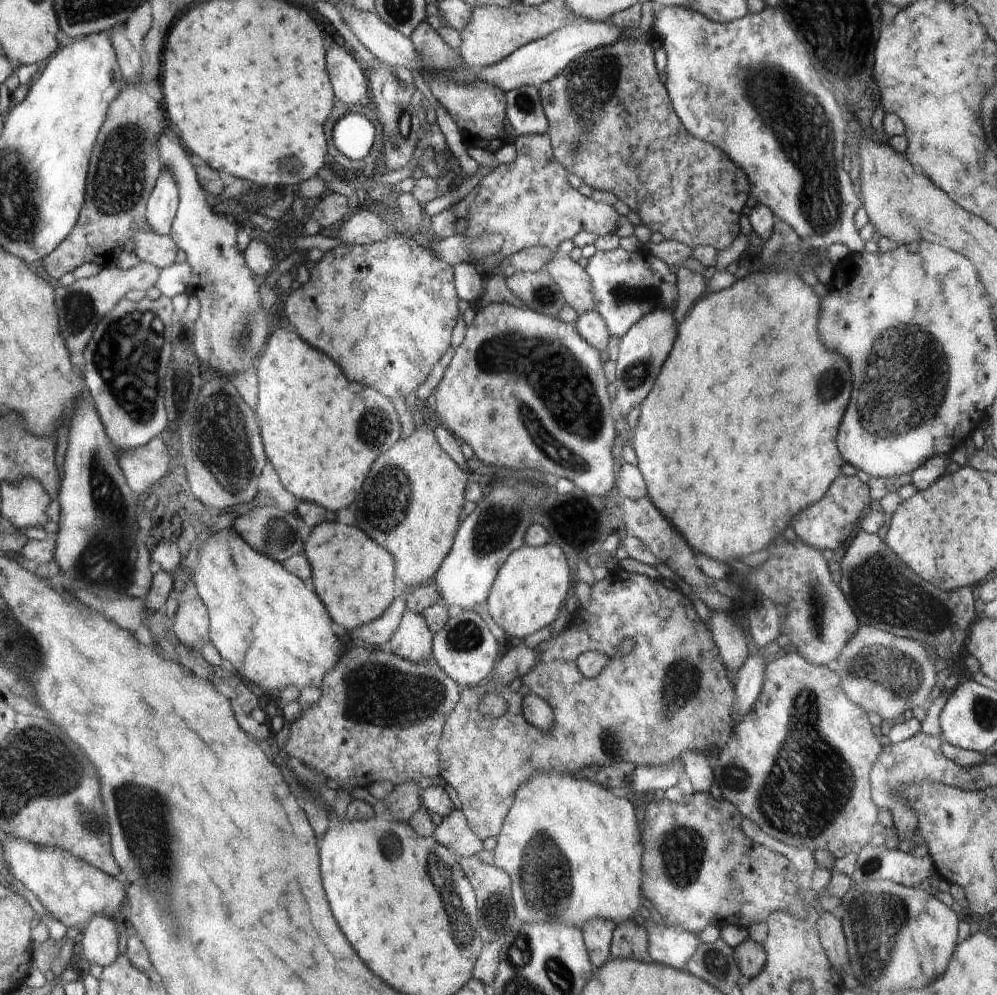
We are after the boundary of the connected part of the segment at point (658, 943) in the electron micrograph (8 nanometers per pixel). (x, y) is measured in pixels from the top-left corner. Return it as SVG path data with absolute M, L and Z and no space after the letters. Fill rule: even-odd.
M652 920L643 922L648 935L650 958L678 970L686 970L686 962L694 957L699 945L698 936L679 925L656 925Z

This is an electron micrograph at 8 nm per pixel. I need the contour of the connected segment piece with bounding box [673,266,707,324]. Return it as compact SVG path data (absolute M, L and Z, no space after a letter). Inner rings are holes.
M680 266L677 271L677 285L680 291L675 300L673 317L675 322L682 322L686 318L686 312L690 310L690 306L702 296L702 292L707 287L707 277L699 273L690 271L684 266Z

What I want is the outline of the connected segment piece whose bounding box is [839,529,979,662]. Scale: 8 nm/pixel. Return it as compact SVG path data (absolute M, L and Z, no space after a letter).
M864 529L845 549L840 566L840 589L862 624L920 641L942 660L951 662L952 656L960 652L971 626L979 617L974 609L972 588L952 592L936 590L930 582L922 582L910 568L900 564L900 558L894 558L894 552L890 552L882 538Z

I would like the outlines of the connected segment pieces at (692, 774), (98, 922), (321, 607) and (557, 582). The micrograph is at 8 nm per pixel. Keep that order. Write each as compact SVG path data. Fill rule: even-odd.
M686 750L680 758L683 777L691 782L696 793L708 793L715 783L712 761L694 750Z
M93 917L82 929L78 940L78 951L90 964L110 966L118 954L118 928L113 919Z
M233 528L218 531L212 538L208 538L201 550L199 552L194 552L190 559L193 557L198 557L198 560L200 560L200 569L196 570L193 581L209 614L209 639L220 653L220 656L224 660L228 660L228 662L234 666L235 670L238 670L240 677L249 685L252 684L260 686L260 688L264 688L264 690L271 690L272 694L275 696L276 690L280 690L285 686L294 686L294 684L297 684L300 691L310 686L322 688L326 676L336 669L341 662L342 644L338 642L338 638L336 638L336 634L334 634L334 630L332 630L330 614L328 613L325 603L321 601L321 598L318 598L318 595L314 594L314 592L310 590L310 587L306 588L307 584L302 582L302 579L298 578L298 575L290 574L281 563L254 550L253 547L251 547L241 535L238 535Z
M554 544L539 547L522 545L508 555L498 570L485 603L492 620L509 636L524 638L554 622L560 604L570 588L570 570L564 553Z

